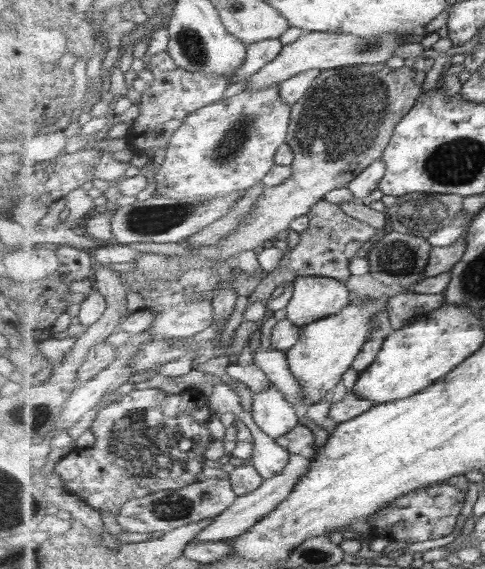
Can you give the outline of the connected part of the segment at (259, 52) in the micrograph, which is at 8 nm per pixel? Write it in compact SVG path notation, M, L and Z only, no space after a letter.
M278 38L249 45L247 59L244 61L243 67L235 73L233 84L242 79L247 81L255 73L261 72L265 65L269 65L270 61L276 60L280 56L283 48L284 45Z

